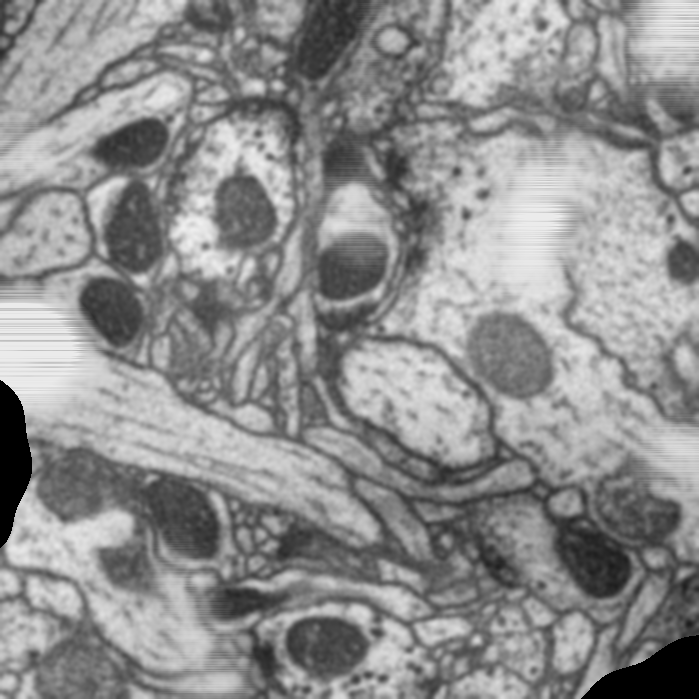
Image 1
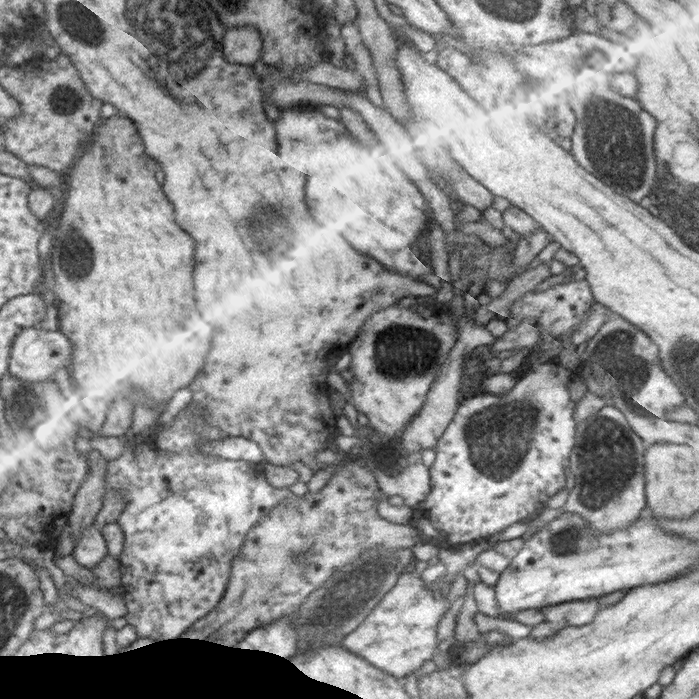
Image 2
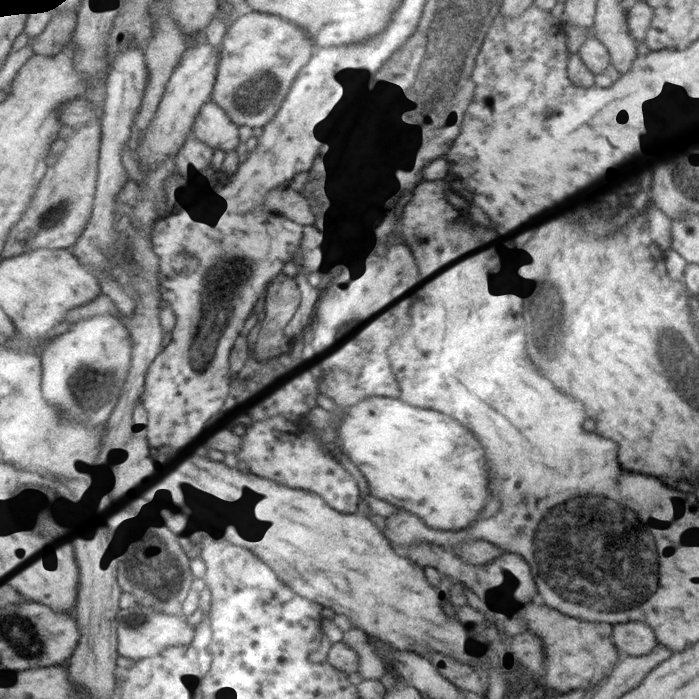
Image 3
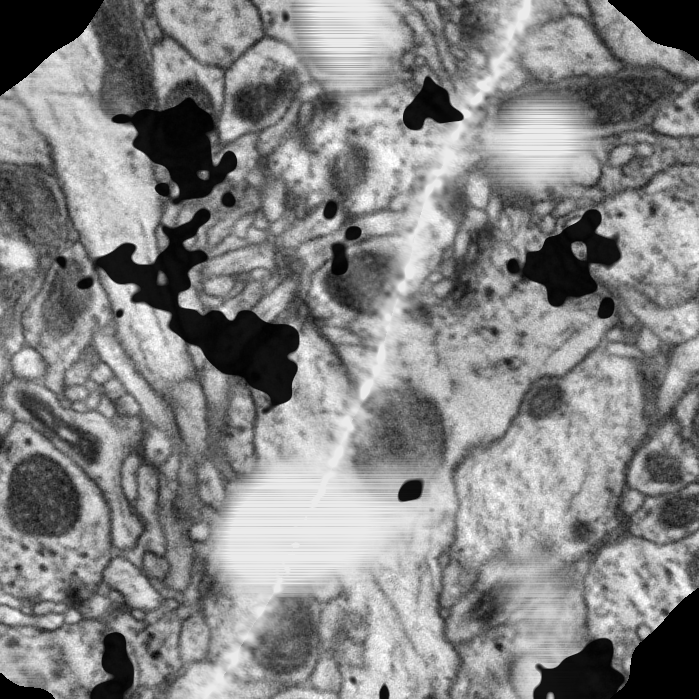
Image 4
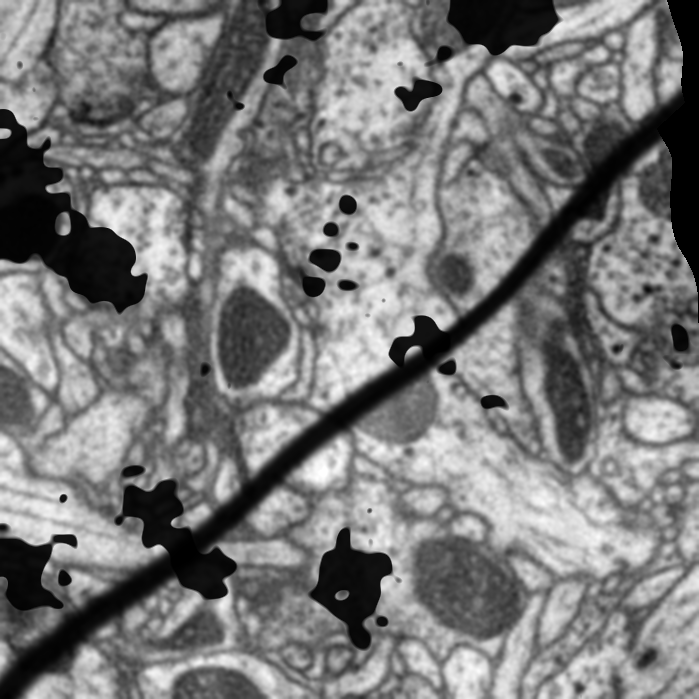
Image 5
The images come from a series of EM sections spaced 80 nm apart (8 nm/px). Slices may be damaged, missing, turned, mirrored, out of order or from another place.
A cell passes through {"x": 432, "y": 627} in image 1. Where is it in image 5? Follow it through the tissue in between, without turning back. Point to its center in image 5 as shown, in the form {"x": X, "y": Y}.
{"x": 356, "y": 681}

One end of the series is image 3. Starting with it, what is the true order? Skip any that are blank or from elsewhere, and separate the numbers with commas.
3, 2, 1, 4, 5

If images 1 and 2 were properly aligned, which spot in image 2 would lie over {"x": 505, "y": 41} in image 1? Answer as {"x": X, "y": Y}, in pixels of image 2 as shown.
{"x": 194, "y": 522}

